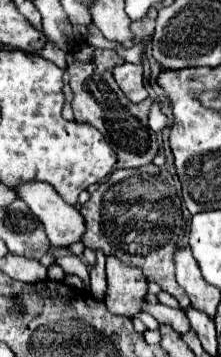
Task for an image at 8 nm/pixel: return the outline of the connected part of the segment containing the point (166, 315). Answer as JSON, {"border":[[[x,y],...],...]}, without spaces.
{"border":[[[146,303],[144,311],[152,313],[160,323],[170,325],[180,335],[190,331],[190,321],[188,321],[184,309],[172,309],[172,307],[166,307],[166,305],[160,305],[160,303]]]}

